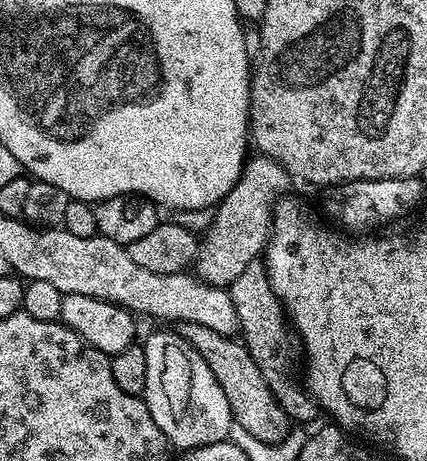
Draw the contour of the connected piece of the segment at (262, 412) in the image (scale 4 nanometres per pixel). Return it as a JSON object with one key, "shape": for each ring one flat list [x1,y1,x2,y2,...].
{"shape":[[198,322,179,325,180,336,198,354,202,354,204,361,210,366,210,374,218,378,218,386,222,386,222,394,226,394,226,402,230,402,230,410,235,424,242,426,242,430,250,430,254,438,267,444,277,444,279,440,288,437,290,421,286,410,274,398,270,386,266,386,266,378,262,378,262,370,249,354,247,346,239,339,218,334,218,330,210,330,210,326,198,326]]}

